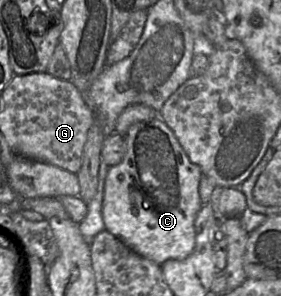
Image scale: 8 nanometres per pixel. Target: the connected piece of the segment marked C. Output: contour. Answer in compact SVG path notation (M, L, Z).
M159 116L150 120L132 124L123 136L126 145L126 153L121 163L109 168L104 188L104 199L102 205L102 218L105 224L105 229L120 239L135 253L147 258L159 265L162 265L166 260L177 259L182 260L187 258L195 247L195 218L202 207L199 195L199 182L202 175L201 168L194 164L183 147L180 145L173 131L168 127L165 121Z

